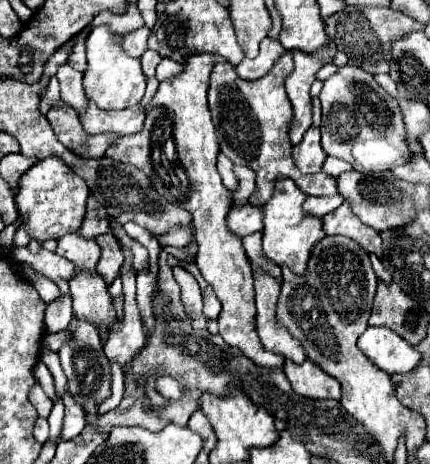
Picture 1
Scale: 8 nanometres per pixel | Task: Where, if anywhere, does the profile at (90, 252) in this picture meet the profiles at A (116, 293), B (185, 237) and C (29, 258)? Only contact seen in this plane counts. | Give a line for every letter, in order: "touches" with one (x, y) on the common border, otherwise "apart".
A: apart
B: apart
C: touches (66, 259)

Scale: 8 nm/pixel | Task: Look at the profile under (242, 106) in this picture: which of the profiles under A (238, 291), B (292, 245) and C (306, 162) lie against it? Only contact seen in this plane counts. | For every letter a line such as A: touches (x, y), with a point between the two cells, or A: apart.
A: touches (208, 106)
B: touches (275, 187)
C: touches (295, 163)

